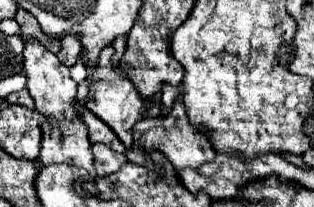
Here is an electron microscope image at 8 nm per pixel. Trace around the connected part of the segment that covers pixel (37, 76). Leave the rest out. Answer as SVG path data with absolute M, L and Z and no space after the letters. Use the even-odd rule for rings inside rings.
M28 39L26 41L26 51L24 55L24 69L28 75L28 91L36 101L36 109L42 111L48 117L48 123L52 125L48 129L48 133L44 133L42 137L42 149L40 155L36 159L36 163L40 167L48 167L52 163L60 163L60 151L64 151L68 164L76 165L89 169L89 177L87 180L94 180L95 168L93 166L94 156L90 141L88 141L88 127L78 119L78 115L66 113L68 109L76 109L74 107L74 97L76 97L76 81L70 77L70 69L66 65L62 65L58 61L58 57L54 53L50 53L40 41L36 39Z

